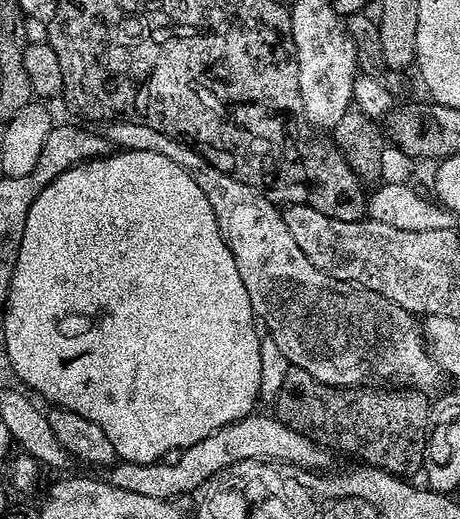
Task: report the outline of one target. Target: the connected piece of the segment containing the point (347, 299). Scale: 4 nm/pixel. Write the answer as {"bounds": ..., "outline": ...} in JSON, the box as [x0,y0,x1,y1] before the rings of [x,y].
{"bounds":[105,120,441,391],"outline":[[[114,120],[106,129],[105,136],[112,146],[120,150],[157,151],[157,155],[173,159],[177,167],[185,167],[185,171],[197,179],[197,187],[205,191],[205,199],[209,199],[209,207],[213,207],[213,215],[217,215],[219,233],[237,263],[237,271],[241,271],[241,283],[245,283],[245,291],[249,291],[249,303],[256,318],[261,322],[266,336],[271,337],[277,347],[281,347],[290,365],[301,371],[309,371],[309,375],[323,385],[336,387],[363,387],[366,381],[387,381],[383,383],[394,382],[399,387],[431,391],[438,383],[441,370],[427,351],[416,314],[405,311],[405,307],[393,303],[393,299],[385,299],[385,295],[377,295],[377,291],[360,289],[348,281],[330,277],[309,263],[305,251],[297,247],[289,227],[285,227],[280,206],[269,200],[266,192],[238,181],[228,173],[222,173],[184,141],[153,131],[152,127],[142,126],[139,122]]]}

